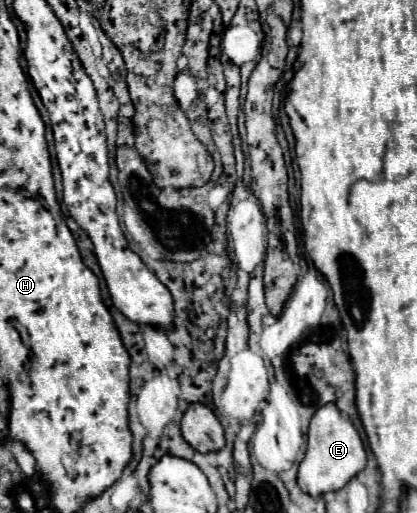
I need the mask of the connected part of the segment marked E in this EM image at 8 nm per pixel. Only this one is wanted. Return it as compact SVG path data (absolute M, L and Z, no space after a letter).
M327 403L325 407L321 407L313 415L309 425L309 445L297 475L299 487L313 497L323 495L327 491L339 491L349 483L349 479L353 479L359 471L365 469L365 463L367 463L367 457L365 457L363 441L357 429L353 427L353 423L349 421L349 417L343 415L335 407L335 403Z

